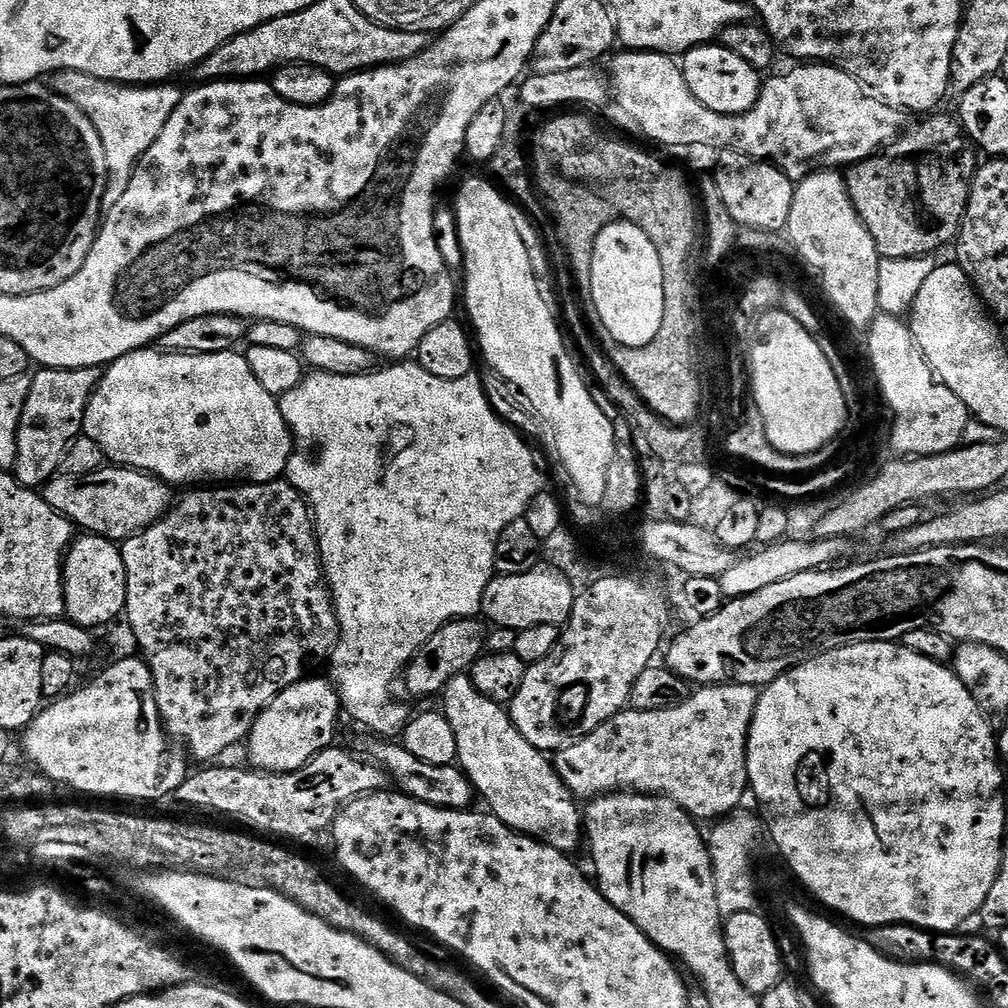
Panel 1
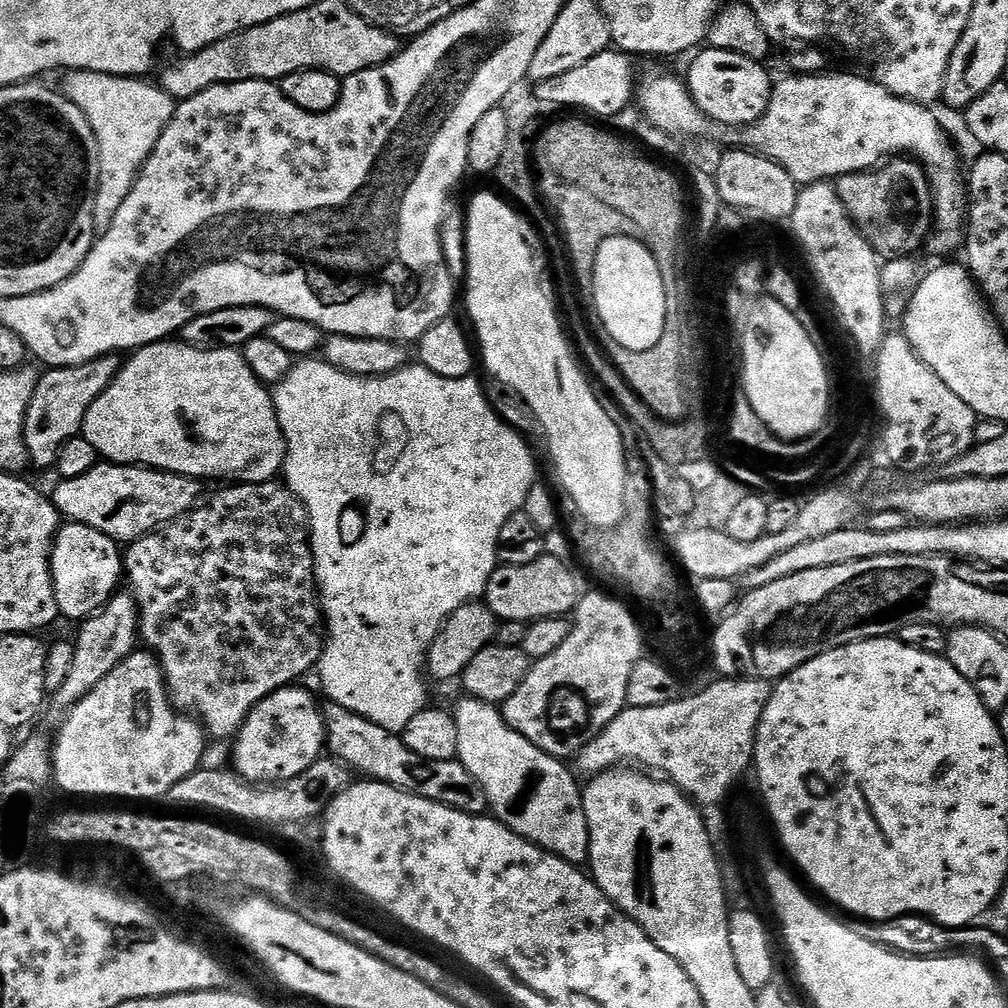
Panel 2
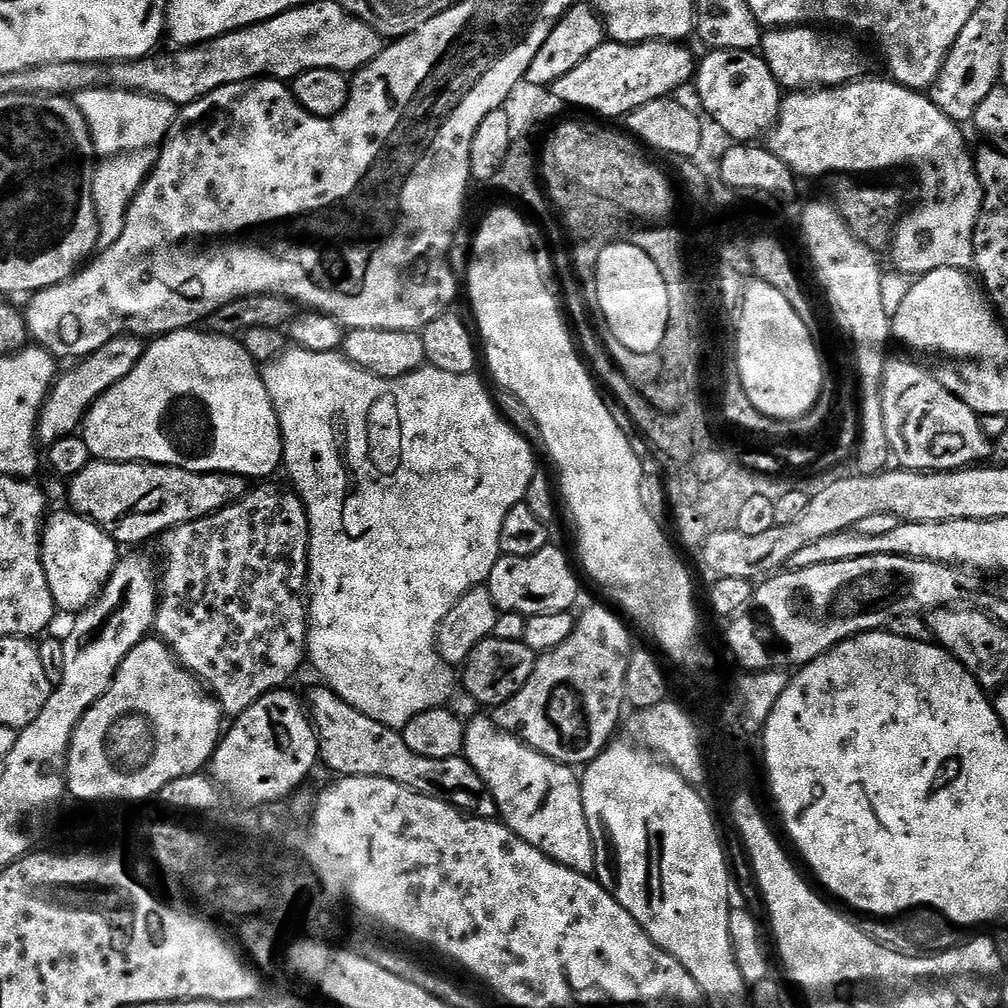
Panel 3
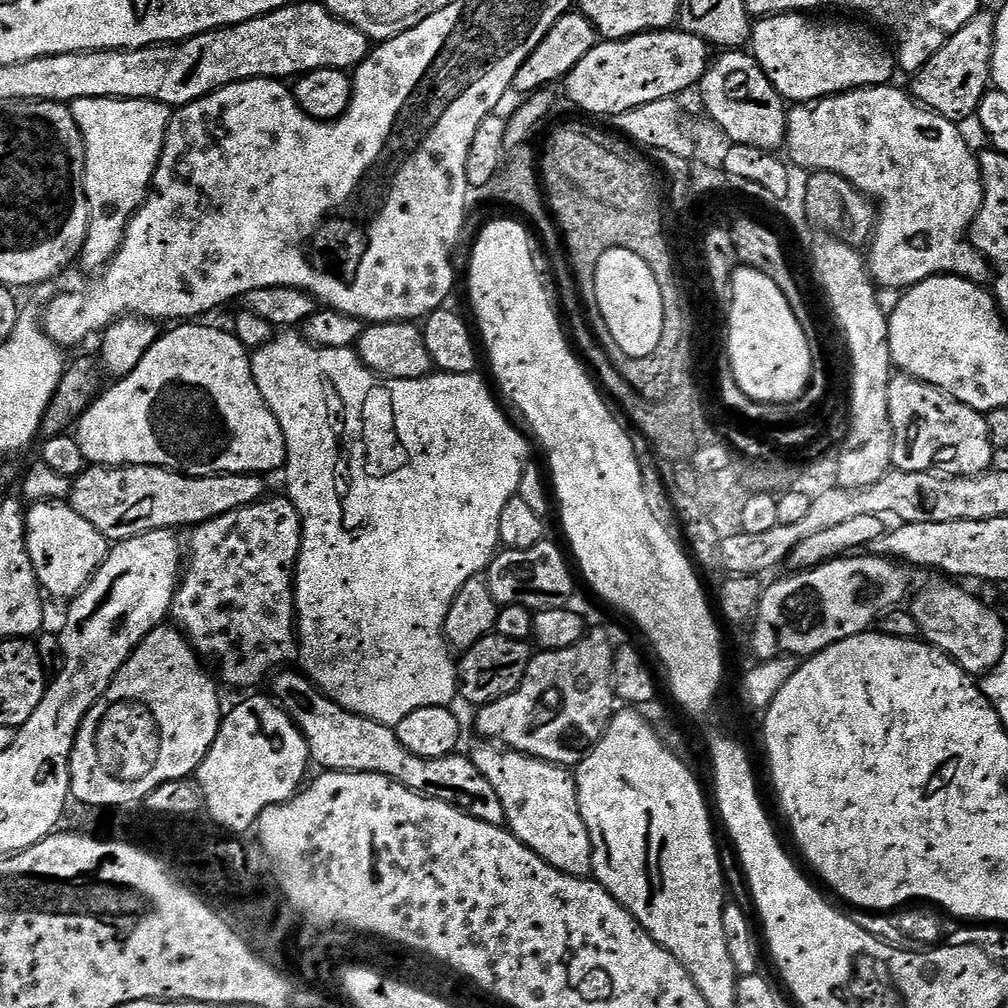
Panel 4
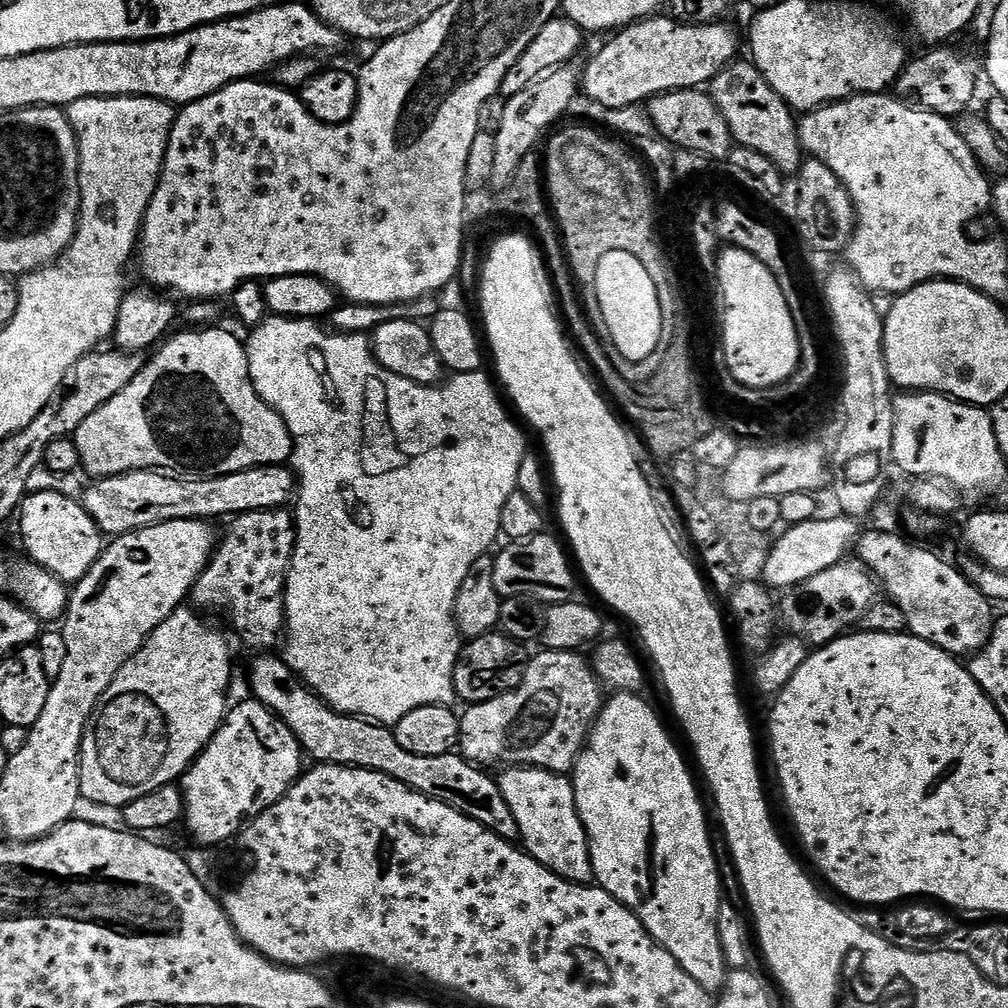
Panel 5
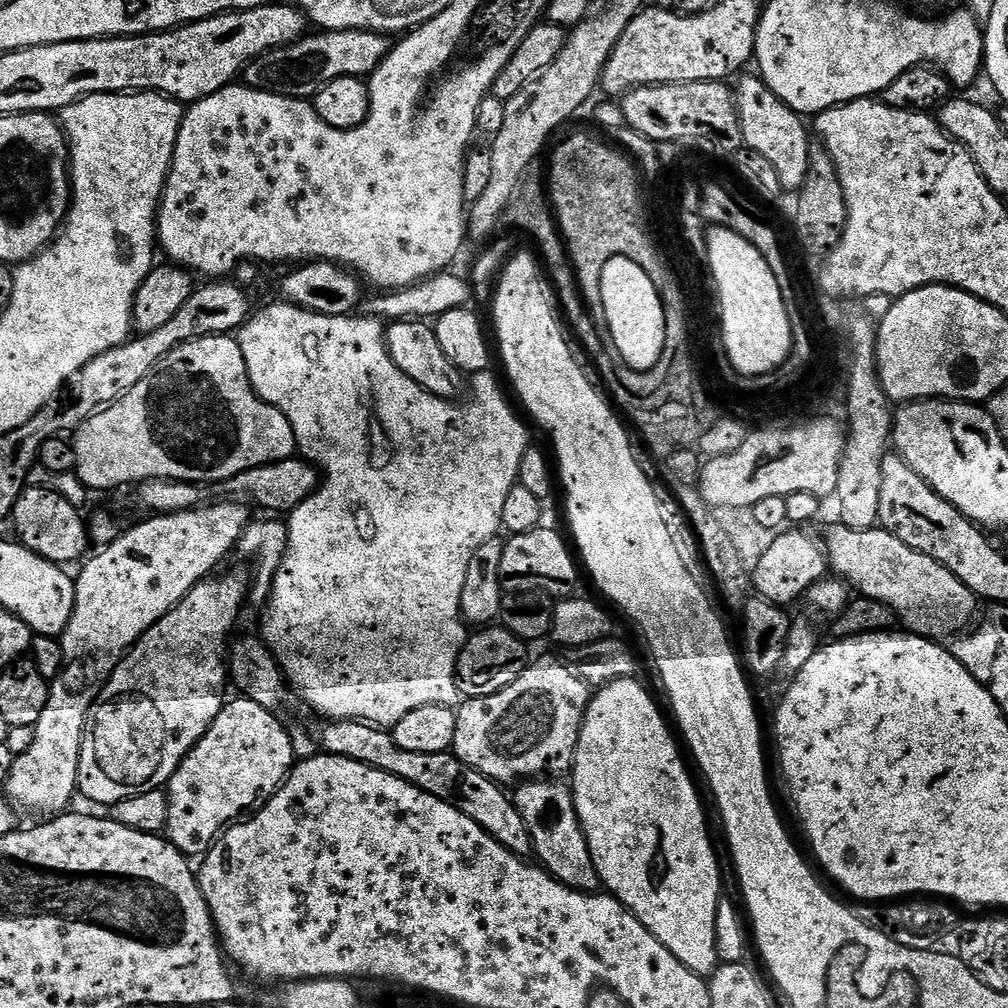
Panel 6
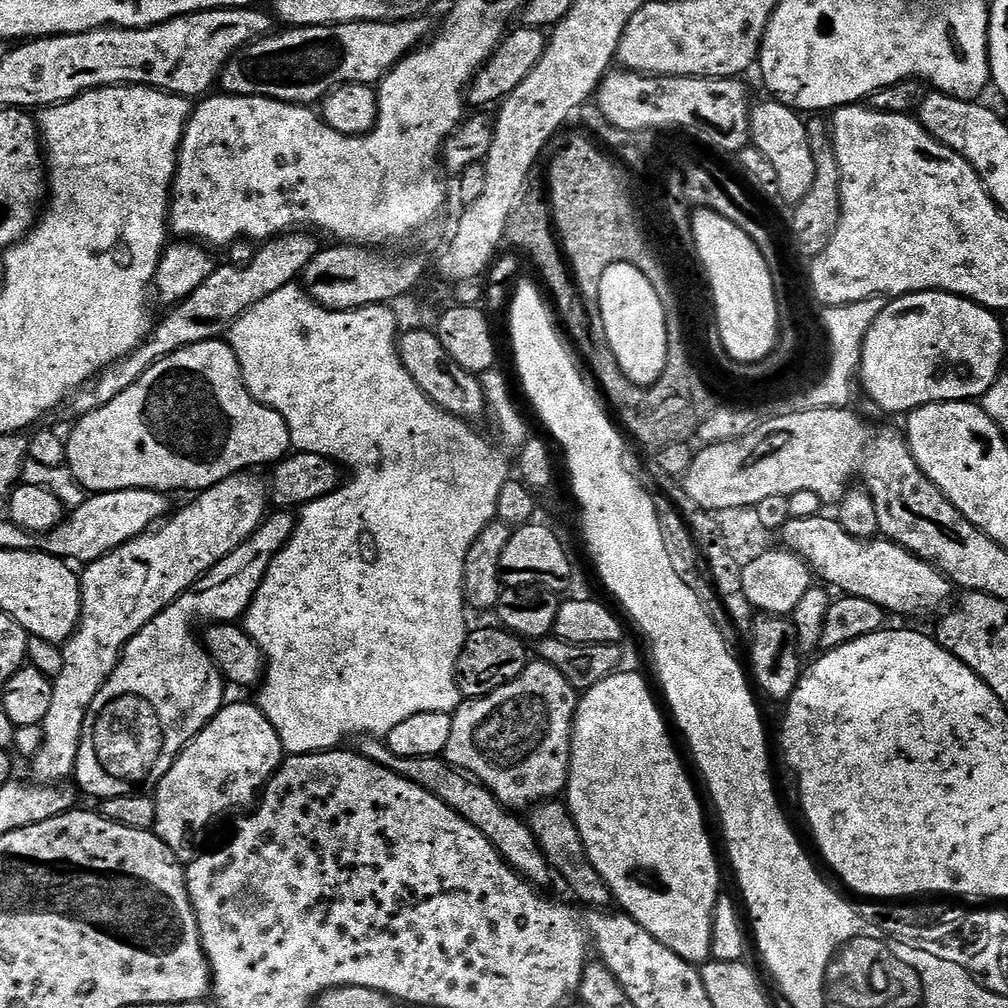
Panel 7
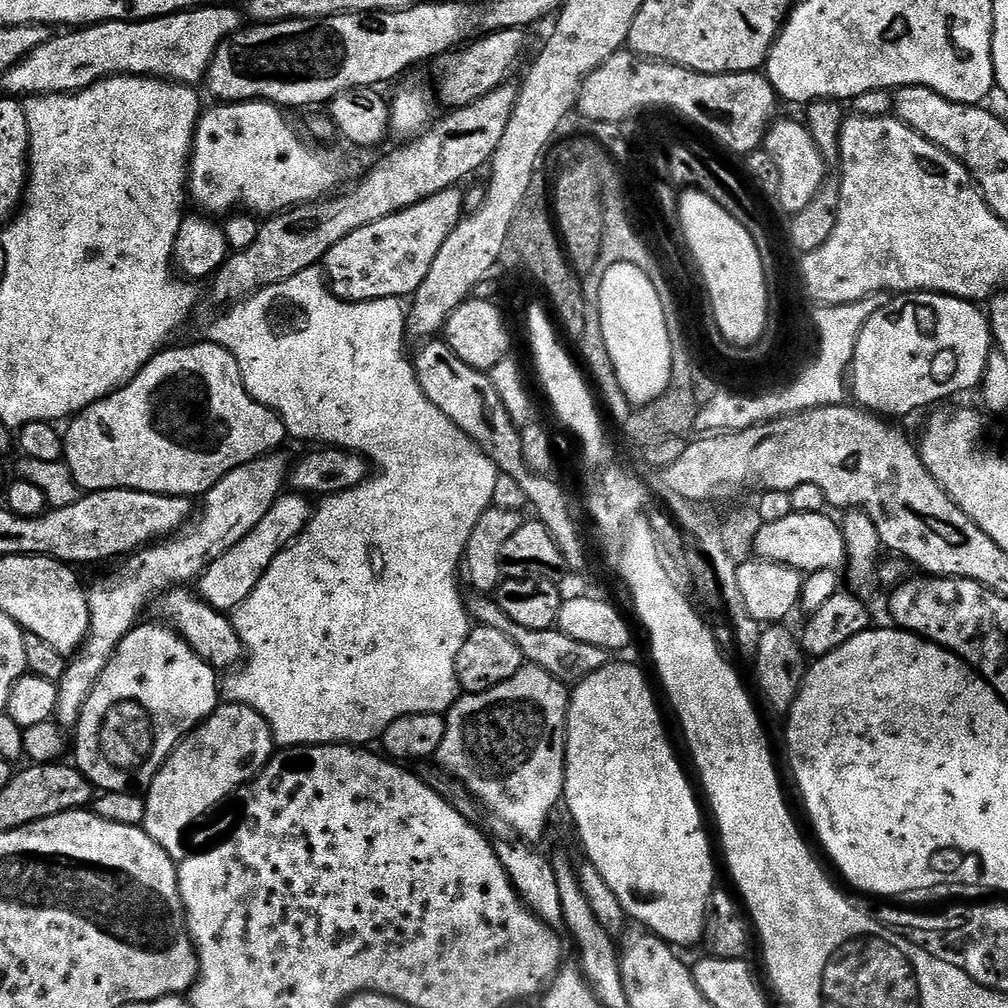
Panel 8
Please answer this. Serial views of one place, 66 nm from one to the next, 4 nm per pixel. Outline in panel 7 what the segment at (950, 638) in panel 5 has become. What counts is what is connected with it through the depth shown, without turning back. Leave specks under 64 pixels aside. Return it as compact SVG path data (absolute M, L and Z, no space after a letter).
M827 514L787 520L778 536L784 539L781 540L783 547L801 556L813 573L825 580L821 580L825 585L836 587L837 593L845 596L866 598L866 602L882 606L885 613L897 612L900 616L939 613L953 599L952 581L947 580L933 564L906 551L893 540L851 536L840 525L839 519L832 517L831 520Z

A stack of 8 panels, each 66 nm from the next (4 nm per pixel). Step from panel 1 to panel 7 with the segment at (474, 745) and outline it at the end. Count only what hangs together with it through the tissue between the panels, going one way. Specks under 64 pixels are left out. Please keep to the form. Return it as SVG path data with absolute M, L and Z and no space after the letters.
M556 798L543 801L531 809L527 822L532 827L534 838L538 838L555 875L557 872L568 883L569 890L577 896L575 899L581 905L600 910L613 903L611 890L606 886L602 874L598 874L594 862L590 862L590 858L586 854L582 834L578 834L578 826L574 822L571 812L568 811L567 803Z

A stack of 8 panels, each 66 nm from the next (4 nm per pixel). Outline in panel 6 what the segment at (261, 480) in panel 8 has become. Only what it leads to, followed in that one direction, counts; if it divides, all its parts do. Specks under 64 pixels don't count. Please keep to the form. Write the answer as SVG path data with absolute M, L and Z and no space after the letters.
M223 498L217 504L211 502L205 503L199 508L191 508L190 510L182 510L181 512L165 512L163 514L152 514L141 524L136 524L132 529L121 531L120 537L113 544L103 545L99 549L100 552L93 560L85 559L83 561L84 569L81 570L80 576L75 577L76 581L76 597L74 598L74 614L70 618L70 622L66 626L62 637L64 645L64 665L62 670L51 681L48 689L48 701L46 702L46 710L42 710L42 718L38 718L38 722L34 728L34 742L30 742L30 750L26 750L26 754L15 757L12 761L12 769L8 775L8 783L6 785L6 795L17 809L25 808L28 812L41 812L41 817L52 818L57 814L63 813L64 808L75 797L78 792L76 779L78 778L78 766L80 765L80 751L82 750L82 738L84 737L84 727L86 726L86 718L90 714L90 710L94 706L94 702L98 698L98 694L106 686L106 682L114 674L114 670L128 654L128 649L135 646L142 638L142 634L146 634L146 630L150 630L150 626L154 626L163 616L166 615L174 606L178 606L178 602L182 602L182 598L186 598L186 594L196 585L199 580L211 577L217 571L216 567L227 558L233 555L234 549L240 543L240 535L243 534L244 528L250 523L250 511L247 503L241 502L236 498Z

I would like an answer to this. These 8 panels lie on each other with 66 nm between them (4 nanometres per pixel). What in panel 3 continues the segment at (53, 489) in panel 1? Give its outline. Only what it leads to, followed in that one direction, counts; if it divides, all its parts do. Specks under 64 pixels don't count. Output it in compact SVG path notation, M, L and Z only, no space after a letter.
M93 459L82 474L71 477L67 484L67 507L92 520L120 546L140 544L143 540L155 541L172 528L222 510L250 491L249 481L243 476L97 459Z

